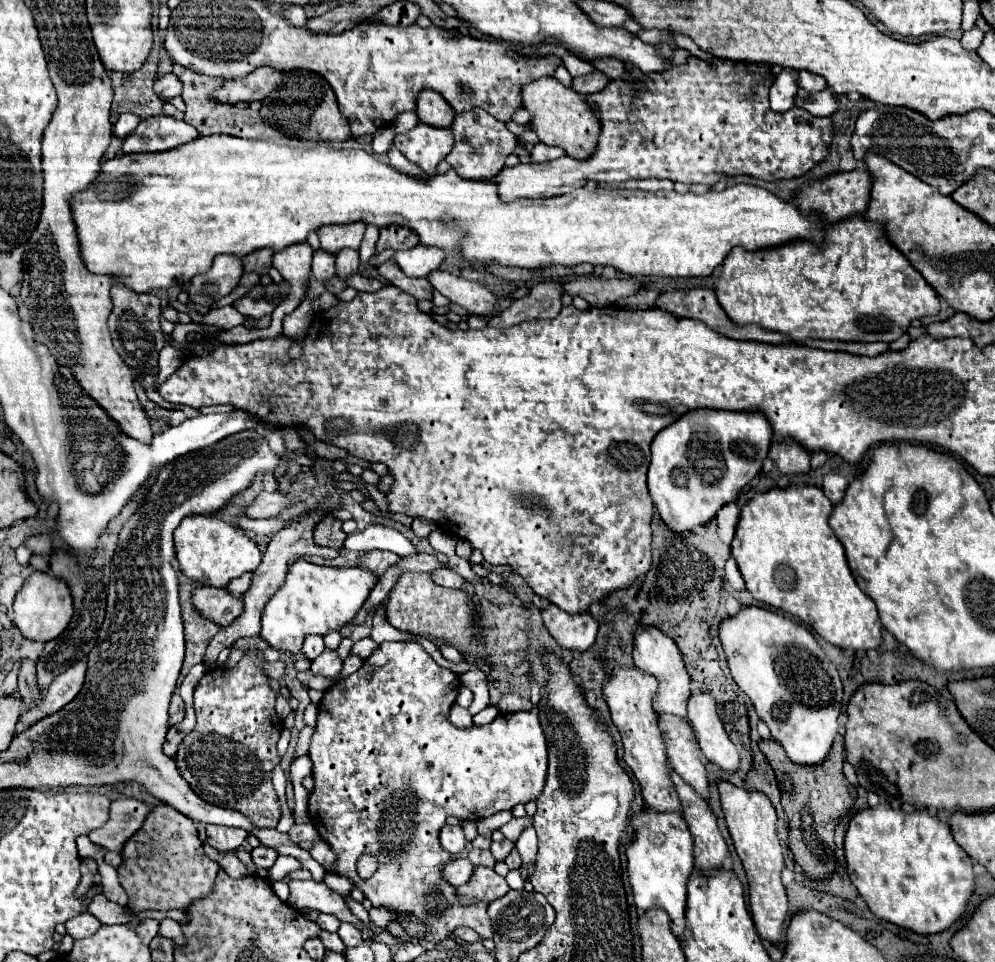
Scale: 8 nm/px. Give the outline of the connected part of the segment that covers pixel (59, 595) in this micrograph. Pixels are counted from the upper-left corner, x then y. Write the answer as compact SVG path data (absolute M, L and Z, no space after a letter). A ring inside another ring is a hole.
M35 572L25 580L21 590L17 592L11 612L13 612L11 616L13 616L15 628L19 628L19 632L27 640L35 640L35 642L45 644L45 642L55 640L67 628L67 624L73 616L71 592L63 580L53 578L49 574L43 574L43 572Z

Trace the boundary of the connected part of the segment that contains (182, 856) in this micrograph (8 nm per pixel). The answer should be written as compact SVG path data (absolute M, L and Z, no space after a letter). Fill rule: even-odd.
M157 804L149 812L143 826L127 840L121 856L123 856L123 864L117 868L119 882L129 896L127 906L135 912L141 912L141 910L167 912L171 908L187 910L195 900L199 900L203 896L209 896L215 888L215 878L217 878L217 872L219 872L219 864L213 862L209 856L205 856L203 842L197 836L197 828L195 828L193 820L183 816L181 812L177 812L175 808L171 808L167 804Z

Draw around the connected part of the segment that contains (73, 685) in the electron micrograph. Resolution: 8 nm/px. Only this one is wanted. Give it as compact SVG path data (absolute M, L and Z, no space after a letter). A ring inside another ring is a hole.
M81 660L79 664L73 664L71 668L67 668L67 672L59 674L55 678L55 682L49 686L47 690L47 696L43 698L43 702L33 710L25 710L21 714L19 723L21 724L33 724L47 716L47 714L53 714L57 710L61 710L65 704L69 704L81 690L83 686L83 680L85 680L85 670L87 670L87 662Z

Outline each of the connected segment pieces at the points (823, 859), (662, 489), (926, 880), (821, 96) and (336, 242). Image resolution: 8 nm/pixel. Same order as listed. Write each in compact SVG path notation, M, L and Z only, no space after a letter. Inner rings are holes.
M837 734L835 744L831 748L831 756L827 756L827 760L819 768L793 764L787 758L785 750L775 740L761 740L759 748L773 766L779 782L781 804L789 820L789 848L795 856L795 862L803 868L809 880L827 882L835 870L835 842L833 842L835 828L839 820L853 808L853 802L857 798L855 786L849 786L843 774L845 762L843 734Z
M695 410L687 416L681 416L679 422L671 424L667 430L661 430L653 444L651 444L651 464L649 464L649 476L647 476L647 486L649 486L649 494L651 494L651 500L657 508L657 514L659 518L669 526L669 530L673 530L675 534L685 534L685 532L691 532L695 526L703 526L707 522L711 522L715 518L715 514L729 502L735 502L737 500L737 494L739 490L751 482L761 466L763 466L763 460L767 458L767 452L769 452L769 446L771 446L771 426L767 424L767 420L763 420L763 416L755 416L753 412L711 412L711 410Z
M879 804L879 806L875 806L875 808L865 808L865 810L861 810L861 812L855 814L855 818L853 818L851 824L849 824L849 830L847 830L845 840L847 840L847 854L845 854L845 858L847 858L847 872L851 874L851 882L855 884L855 888L859 890L859 896L867 902L869 910L871 910L877 918L887 920L887 922L891 922L891 924L895 924L895 926L899 926L899 928L911 930L911 932L915 932L915 934L927 936L927 934L939 934L939 932L947 930L949 926L953 926L953 924L965 914L967 904L969 904L969 900L971 900L971 896L973 896L973 890L975 890L973 860L971 860L971 858L967 856L967 852L953 840L953 834L951 834L951 830L949 830L949 826L943 824L941 820L929 816L927 812L919 812L919 810L917 810L917 812L913 812L913 814L907 814L907 812L903 812L903 810L893 810L893 808L889 808L889 806Z
M799 88L797 96L795 96L795 106L805 108L813 116L829 116L837 110L835 96L829 88L823 90L823 92L815 92L815 94L809 94L809 92Z
M343 224L343 228L319 228L319 242L321 250L329 254L339 254L343 248L359 250L363 234L365 234L365 224Z

